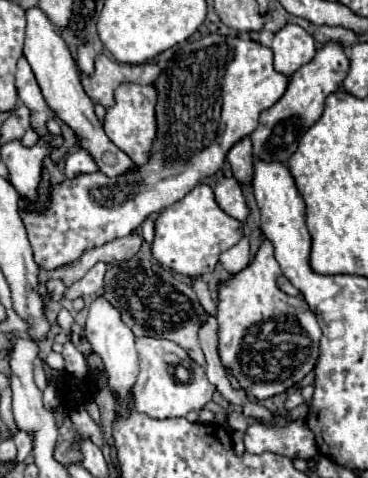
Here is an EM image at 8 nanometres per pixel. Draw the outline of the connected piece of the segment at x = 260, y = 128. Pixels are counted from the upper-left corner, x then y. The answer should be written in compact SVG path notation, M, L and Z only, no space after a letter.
M337 43L323 45L317 51L317 55L313 57L313 61L299 67L291 75L291 81L289 81L289 87L287 87L285 95L273 107L269 107L261 113L259 125L251 133L253 159L287 163L289 157L295 153L303 133L307 133L307 129L321 117L325 97L329 93L335 93L339 89L339 85L343 83L343 79L347 75L347 69L349 69L349 61L345 57L343 47L337 45Z

